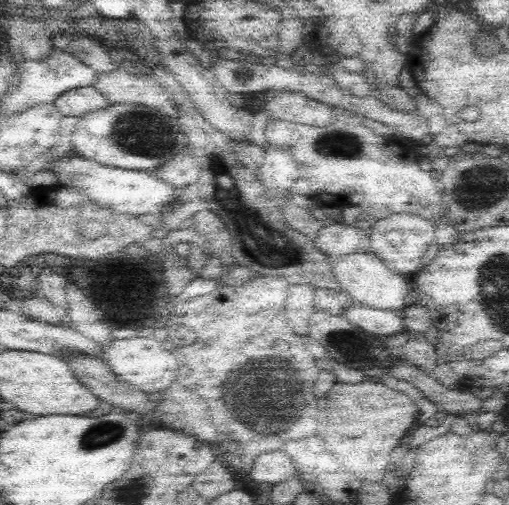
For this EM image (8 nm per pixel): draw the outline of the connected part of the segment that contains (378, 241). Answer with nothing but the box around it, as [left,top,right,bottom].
[370,212,434,275]

